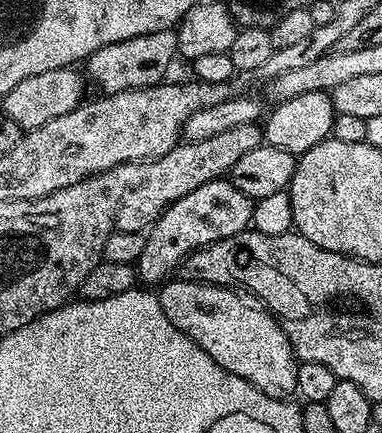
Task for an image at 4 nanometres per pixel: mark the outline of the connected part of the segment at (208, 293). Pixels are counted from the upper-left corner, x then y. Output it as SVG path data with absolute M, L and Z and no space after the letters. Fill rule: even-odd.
M165 281L159 287L158 297L162 312L166 312L174 328L190 336L190 340L218 360L226 372L242 376L242 380L254 384L254 388L266 392L266 396L288 400L296 394L300 362L286 332L267 309L253 304L247 297L226 286L172 281Z

